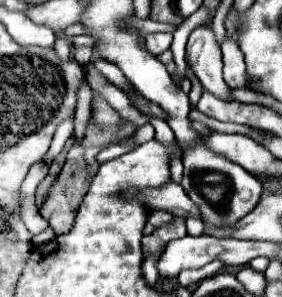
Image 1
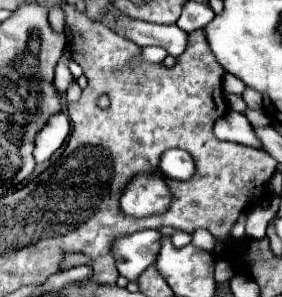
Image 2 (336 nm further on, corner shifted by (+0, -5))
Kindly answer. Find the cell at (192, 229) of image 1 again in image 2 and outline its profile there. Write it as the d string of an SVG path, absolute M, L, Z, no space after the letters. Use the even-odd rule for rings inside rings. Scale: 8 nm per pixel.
M198 229L192 234L192 244L208 252L213 252L216 240L205 229Z

